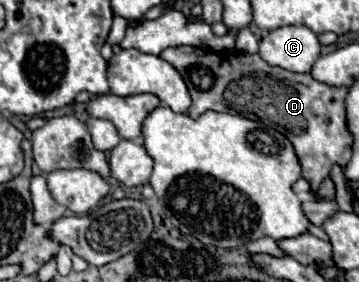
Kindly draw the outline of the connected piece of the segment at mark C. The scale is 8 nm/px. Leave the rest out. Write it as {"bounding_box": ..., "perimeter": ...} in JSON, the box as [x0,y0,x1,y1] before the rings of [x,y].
{"bounding_box":[260,25,322,73],"perimeter":[[[288,25],[270,31],[260,41],[260,57],[268,65],[276,65],[294,73],[310,73],[320,57],[322,43],[318,35],[302,25]]]}

